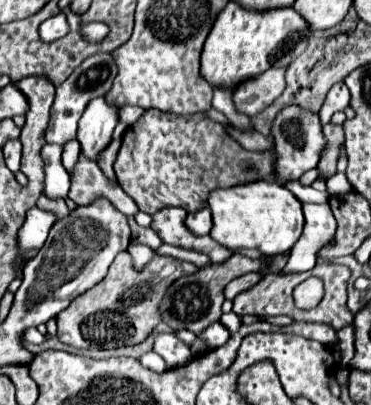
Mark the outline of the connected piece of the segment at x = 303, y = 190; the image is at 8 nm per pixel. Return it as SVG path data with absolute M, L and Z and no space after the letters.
M288 181L284 183L284 187L288 187L302 203L326 203L328 195L322 191L316 191L312 187L304 187L300 181Z

